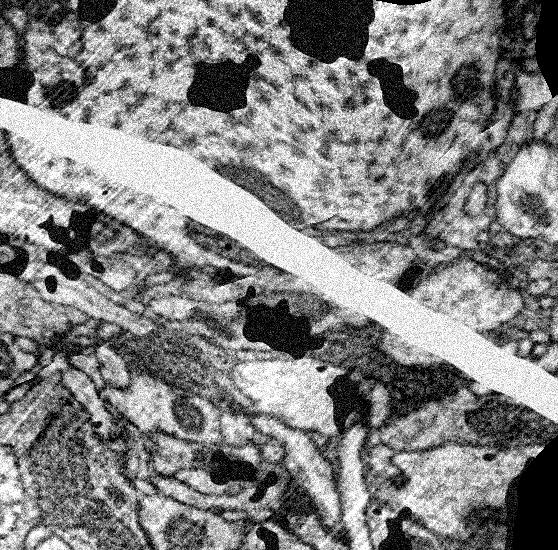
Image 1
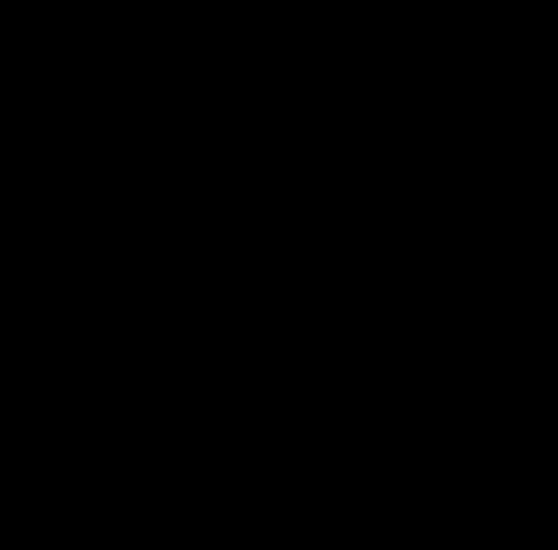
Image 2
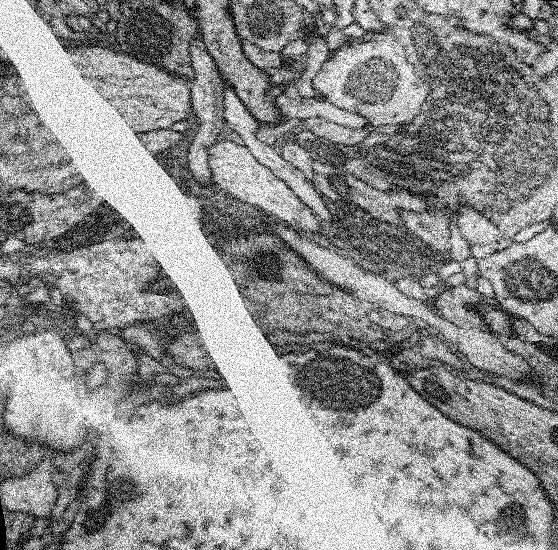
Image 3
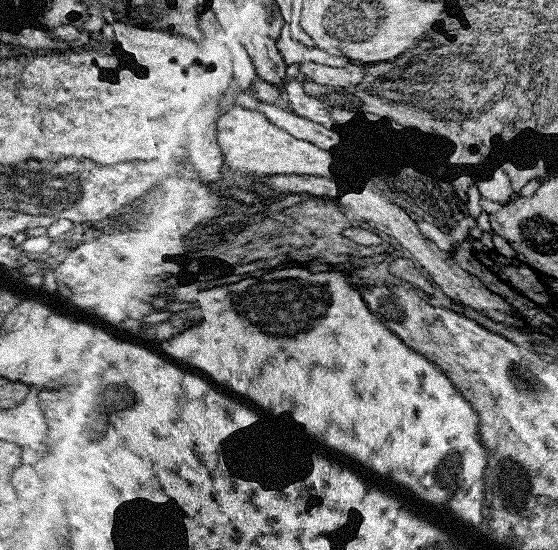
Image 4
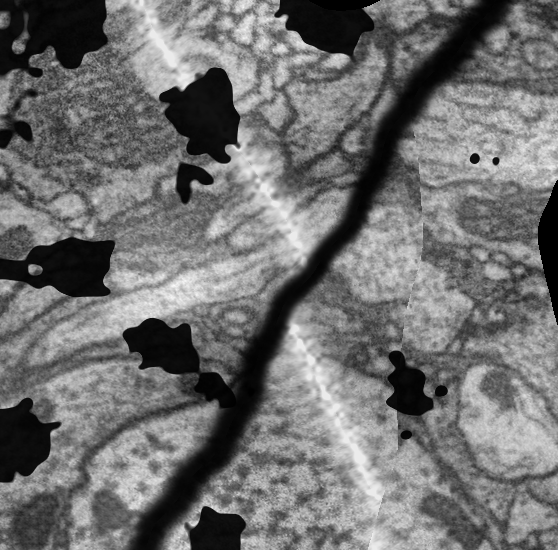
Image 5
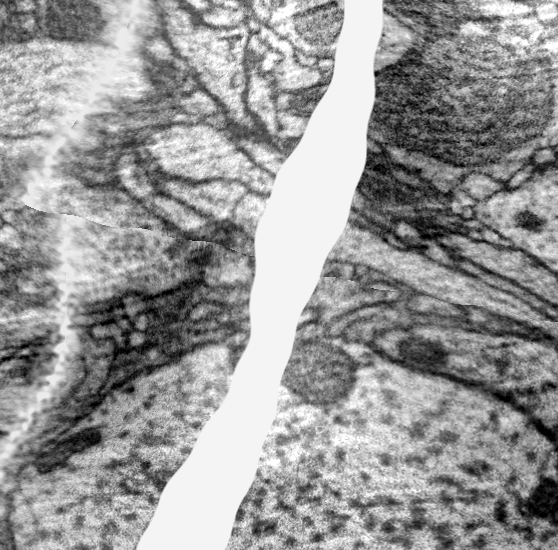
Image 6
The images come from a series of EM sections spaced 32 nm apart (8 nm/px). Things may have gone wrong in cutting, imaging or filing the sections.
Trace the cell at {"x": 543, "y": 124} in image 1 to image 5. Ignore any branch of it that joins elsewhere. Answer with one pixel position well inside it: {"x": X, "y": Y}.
{"x": 527, "y": 515}

